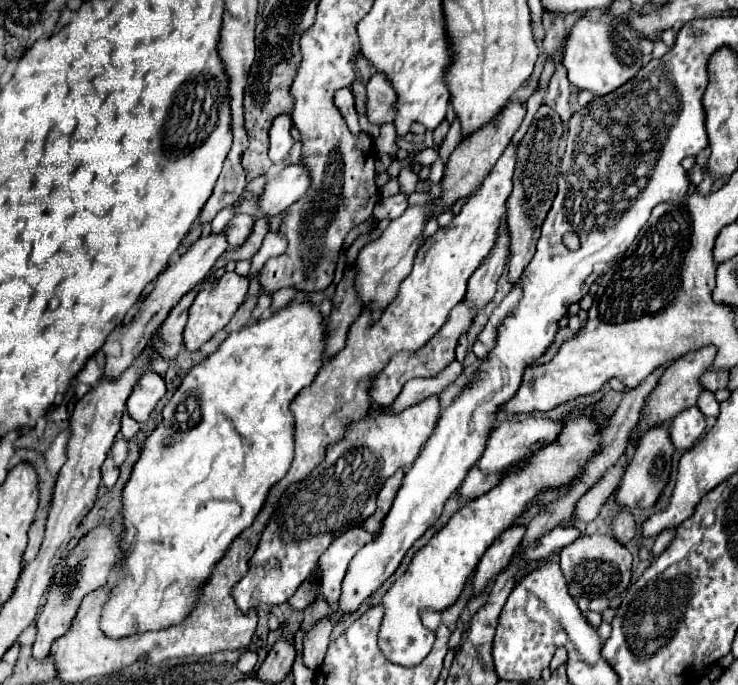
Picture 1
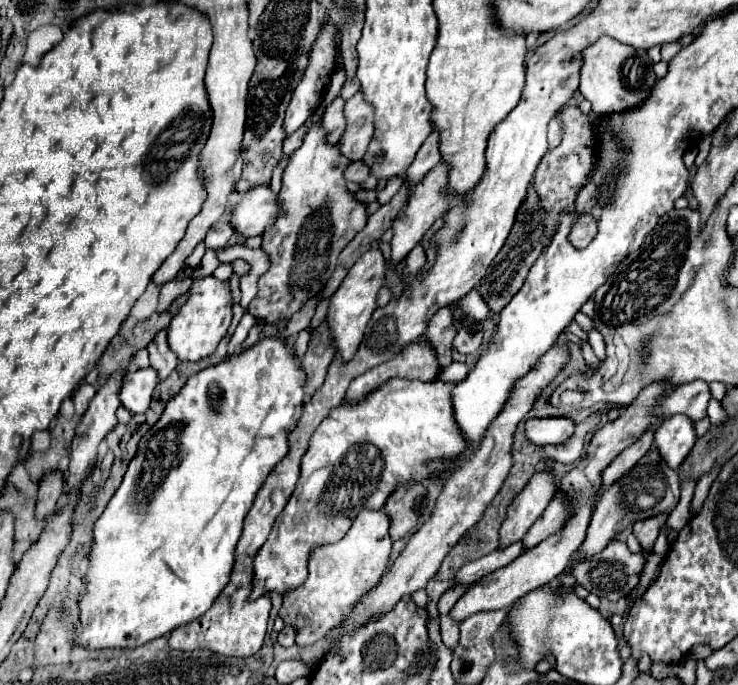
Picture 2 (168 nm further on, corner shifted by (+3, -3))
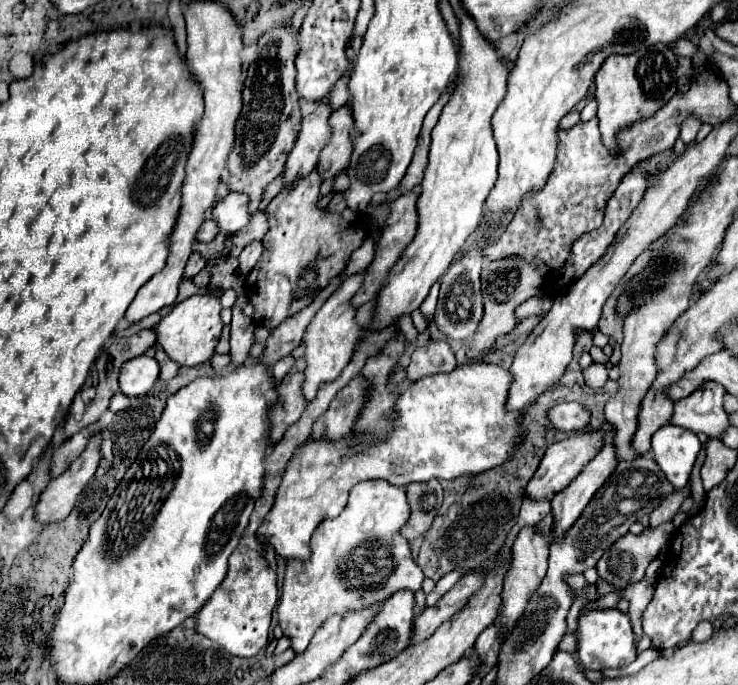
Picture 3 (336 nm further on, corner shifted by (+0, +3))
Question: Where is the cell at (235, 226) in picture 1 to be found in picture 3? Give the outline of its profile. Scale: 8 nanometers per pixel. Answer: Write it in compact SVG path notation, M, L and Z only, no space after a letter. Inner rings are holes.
M208 219L208 221L204 221L202 223L202 227L200 227L200 231L198 231L198 241L200 243L210 243L216 235L218 235L218 225L216 225L216 221L214 219Z

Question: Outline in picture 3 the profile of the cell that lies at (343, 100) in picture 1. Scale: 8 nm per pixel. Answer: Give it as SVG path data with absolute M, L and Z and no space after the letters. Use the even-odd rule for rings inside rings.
M320 103L314 113L304 117L300 137L296 139L296 145L290 151L284 167L286 185L290 185L296 177L304 177L312 169L316 169L320 151L328 143L328 137L332 137L332 127L328 123L330 115L332 115L332 107L328 103Z

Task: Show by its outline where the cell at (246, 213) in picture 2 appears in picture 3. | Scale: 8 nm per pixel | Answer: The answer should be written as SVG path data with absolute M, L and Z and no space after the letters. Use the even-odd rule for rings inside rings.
M230 193L228 197L224 197L214 205L212 213L222 233L238 233L250 223L248 201L250 199L244 193Z

